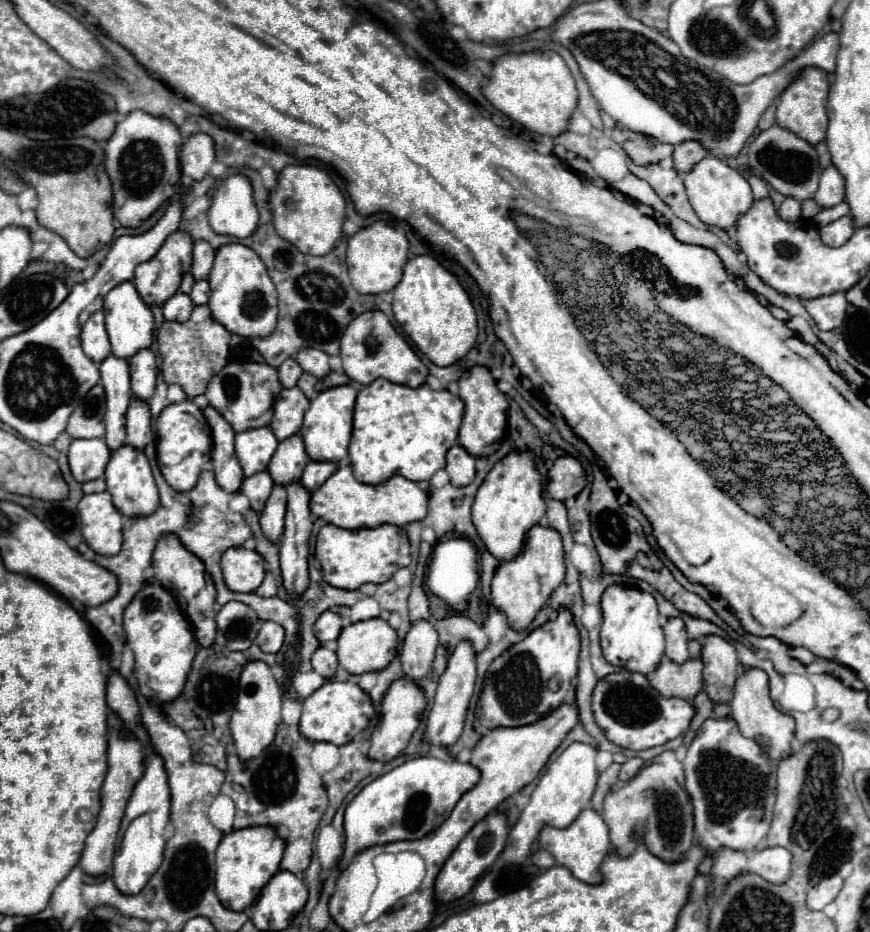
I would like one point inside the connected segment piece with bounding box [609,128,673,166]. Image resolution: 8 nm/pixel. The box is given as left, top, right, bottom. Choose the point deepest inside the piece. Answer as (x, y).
(643, 150)

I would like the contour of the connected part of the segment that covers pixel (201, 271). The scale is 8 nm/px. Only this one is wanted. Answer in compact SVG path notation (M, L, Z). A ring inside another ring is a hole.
M195 240L193 242L193 266L191 266L191 272L193 272L195 280L207 278L211 266L213 266L213 258L215 258L215 250L207 240Z

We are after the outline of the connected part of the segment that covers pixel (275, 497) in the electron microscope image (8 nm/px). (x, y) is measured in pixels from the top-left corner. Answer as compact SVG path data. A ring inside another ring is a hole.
M275 484L271 490L271 496L261 512L261 528L263 534L273 540L279 542L281 534L283 534L283 520L285 520L285 508L287 508L287 492L285 486Z

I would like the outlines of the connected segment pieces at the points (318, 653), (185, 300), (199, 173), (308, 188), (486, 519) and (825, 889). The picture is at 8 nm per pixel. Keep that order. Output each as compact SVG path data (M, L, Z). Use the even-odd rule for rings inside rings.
M319 646L315 652L313 652L313 658L311 658L311 664L313 664L313 670L317 674L321 674L323 678L333 678L335 670L337 670L337 654L325 646Z
M177 292L175 296L171 296L165 304L163 304L163 316L165 320L175 320L175 322L185 322L191 316L193 310L193 300L189 298L189 294Z
M193 134L185 140L181 148L181 172L191 180L201 180L207 176L211 164L215 162L215 142L209 134Z
M307 164L285 166L277 176L277 186L269 194L269 208L277 234L305 254L327 254L343 234L345 198L321 168Z
M513 450L499 462L495 462L495 466L489 470L487 478L479 486L473 502L473 524L487 550L503 562L519 554L519 550L523 548L525 532L543 516L543 486L541 474L535 466L535 454L531 450Z
M833 874L825 880L821 880L817 886L813 886L807 894L807 906L811 910L823 910L829 902L833 902L843 888L843 878L839 874Z

